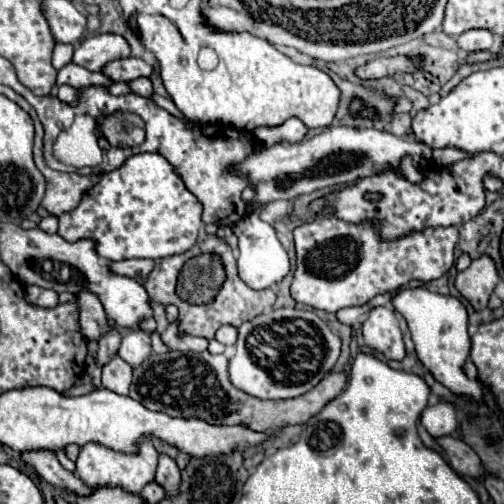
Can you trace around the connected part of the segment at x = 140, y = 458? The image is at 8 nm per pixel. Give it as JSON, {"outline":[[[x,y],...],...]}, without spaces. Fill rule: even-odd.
{"outline":[[[144,440],[140,444],[138,454],[120,454],[120,452],[108,450],[106,446],[88,444],[88,446],[82,446],[80,456],[76,460],[76,474],[90,488],[114,488],[114,486],[120,486],[126,492],[140,494],[146,484],[154,482],[156,466],[158,466],[158,452],[156,452],[156,448],[152,446],[150,440]]]}

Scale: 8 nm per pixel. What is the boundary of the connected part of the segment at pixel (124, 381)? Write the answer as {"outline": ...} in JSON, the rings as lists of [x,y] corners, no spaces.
{"outline":[[[114,356],[104,368],[102,368],[102,386],[116,392],[116,394],[128,394],[132,382],[132,366],[124,362],[120,356]]]}

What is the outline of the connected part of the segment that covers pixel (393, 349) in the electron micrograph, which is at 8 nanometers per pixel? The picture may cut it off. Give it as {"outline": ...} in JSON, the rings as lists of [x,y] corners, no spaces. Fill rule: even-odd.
{"outline":[[[378,306],[372,308],[362,324],[362,340],[368,348],[378,350],[390,360],[402,360],[406,356],[400,326],[394,310]]]}

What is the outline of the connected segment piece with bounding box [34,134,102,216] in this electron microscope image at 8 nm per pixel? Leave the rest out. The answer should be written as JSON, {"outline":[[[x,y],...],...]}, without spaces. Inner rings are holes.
{"outline":[[[36,134],[34,138],[34,162],[38,170],[48,178],[48,190],[46,190],[42,206],[50,214],[60,216],[64,212],[74,210],[78,202],[82,200],[82,194],[90,190],[102,176],[100,174],[82,176],[76,172],[58,172],[58,170],[48,168],[44,162],[44,154],[42,154],[42,146],[44,146],[42,136],[44,134]]]}

